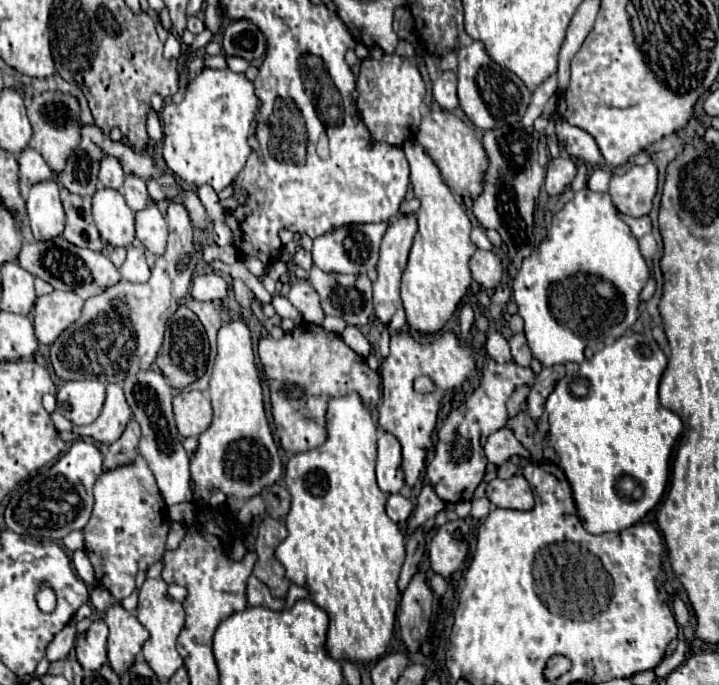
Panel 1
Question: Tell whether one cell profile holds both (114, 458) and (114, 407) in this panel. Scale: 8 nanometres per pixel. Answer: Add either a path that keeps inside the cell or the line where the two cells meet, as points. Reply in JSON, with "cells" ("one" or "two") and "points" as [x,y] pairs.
{"cells":"two","points":[[105,447],[110,446],[120,437],[124,429],[126,429],[128,421],[133,418]]}

